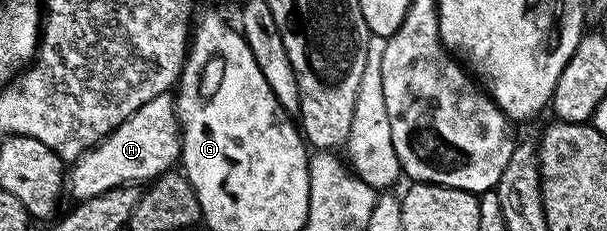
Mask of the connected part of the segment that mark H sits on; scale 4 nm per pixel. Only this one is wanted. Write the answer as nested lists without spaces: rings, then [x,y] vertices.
[[[169,93],[148,100],[128,120],[103,138],[98,145],[86,150],[79,158],[73,159],[68,170],[68,190],[78,200],[95,198],[117,186],[149,183],[167,173],[170,166],[179,161],[182,152],[182,136],[176,102]]]

